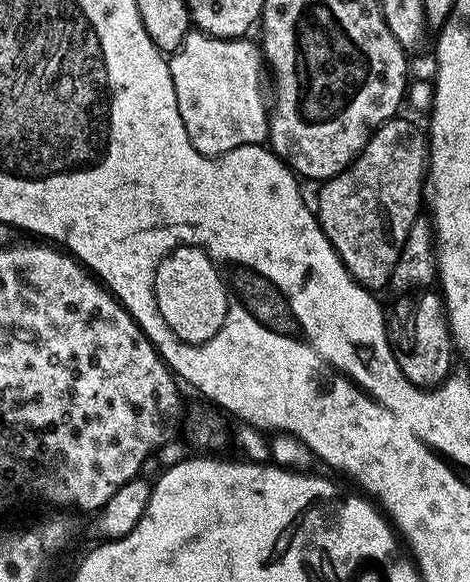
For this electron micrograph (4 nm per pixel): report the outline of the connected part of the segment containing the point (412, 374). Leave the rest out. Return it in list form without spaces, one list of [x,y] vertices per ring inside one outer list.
[[[432,288],[425,289],[423,293],[416,302],[416,311],[412,314],[412,334],[392,332],[389,333],[388,342],[396,351],[396,359],[402,372],[415,386],[435,388],[453,373],[454,343],[443,297]]]

